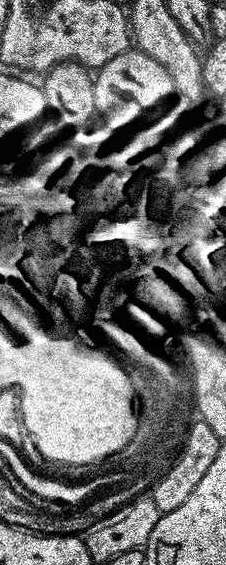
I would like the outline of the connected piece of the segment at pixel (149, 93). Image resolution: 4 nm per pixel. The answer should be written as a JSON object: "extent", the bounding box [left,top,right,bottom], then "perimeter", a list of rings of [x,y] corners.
{"extent":[94,50,175,138],"perimeter":[[[137,50],[116,54],[112,62],[97,69],[94,76],[94,89],[96,90],[97,119],[103,120],[114,132],[162,138],[175,127],[173,118],[166,116],[166,111],[170,108],[170,100],[175,99],[172,78],[168,70],[164,70],[160,62],[148,58],[148,54]]]}

